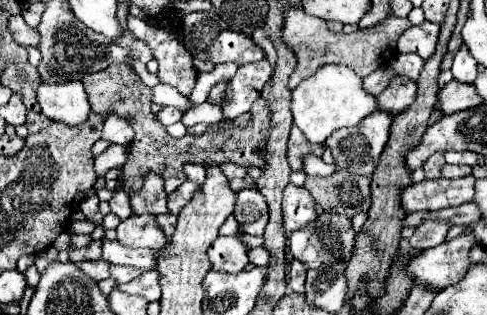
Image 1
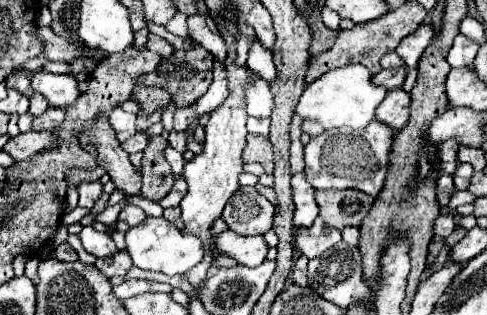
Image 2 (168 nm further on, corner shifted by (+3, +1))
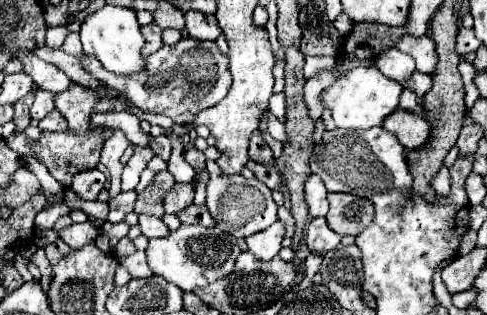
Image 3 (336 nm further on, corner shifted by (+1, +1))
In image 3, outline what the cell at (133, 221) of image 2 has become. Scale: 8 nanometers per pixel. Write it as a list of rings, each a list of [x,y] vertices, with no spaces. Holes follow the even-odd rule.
[[[140,214],[138,216],[138,226],[140,226],[140,230],[146,238],[156,238],[156,236],[166,236],[168,234],[168,226],[160,218],[150,216],[150,214]]]

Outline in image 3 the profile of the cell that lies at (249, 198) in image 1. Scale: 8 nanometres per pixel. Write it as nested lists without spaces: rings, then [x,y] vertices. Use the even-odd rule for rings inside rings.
[[[206,160],[206,168],[210,172],[210,182],[208,182],[208,196],[206,196],[206,206],[216,220],[218,228],[224,228],[224,232],[236,236],[236,238],[246,238],[250,234],[262,232],[268,226],[272,226],[276,218],[276,202],[272,198],[272,192],[266,184],[260,180],[246,180],[242,174],[236,176],[224,176],[218,168],[216,162]]]

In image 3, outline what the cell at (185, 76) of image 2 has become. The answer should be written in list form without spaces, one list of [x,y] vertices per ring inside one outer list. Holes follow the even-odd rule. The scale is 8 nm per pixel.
[[[184,36],[174,46],[162,46],[158,52],[148,56],[144,70],[126,76],[108,72],[96,58],[88,54],[84,54],[78,60],[90,76],[116,90],[116,94],[124,94],[140,110],[170,116],[176,124],[194,122],[196,114],[200,110],[216,106],[228,94],[232,84],[232,76],[226,66],[226,56],[220,54],[216,42],[194,40],[192,36]]]

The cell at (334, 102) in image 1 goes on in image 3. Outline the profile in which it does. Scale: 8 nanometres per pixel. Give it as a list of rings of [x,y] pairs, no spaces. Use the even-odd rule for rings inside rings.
[[[376,66],[370,68],[352,68],[338,76],[324,92],[322,104],[332,112],[332,118],[338,128],[344,130],[366,130],[372,126],[380,126],[382,120],[398,108],[398,100],[402,94],[402,86],[396,80],[386,78]]]

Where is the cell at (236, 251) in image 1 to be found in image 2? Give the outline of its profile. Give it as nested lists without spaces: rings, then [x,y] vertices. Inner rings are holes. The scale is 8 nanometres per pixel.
[[[228,230],[218,236],[218,250],[224,256],[236,258],[238,264],[258,266],[266,260],[268,244],[266,244],[264,236],[240,236],[240,234]]]

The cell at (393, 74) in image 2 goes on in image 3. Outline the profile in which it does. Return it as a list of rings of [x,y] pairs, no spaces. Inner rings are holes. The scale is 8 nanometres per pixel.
[[[412,72],[412,76],[404,82],[404,86],[406,88],[410,88],[410,90],[414,90],[420,98],[428,92],[428,88],[432,86],[432,78],[428,76],[428,74],[422,74],[422,72]]]

